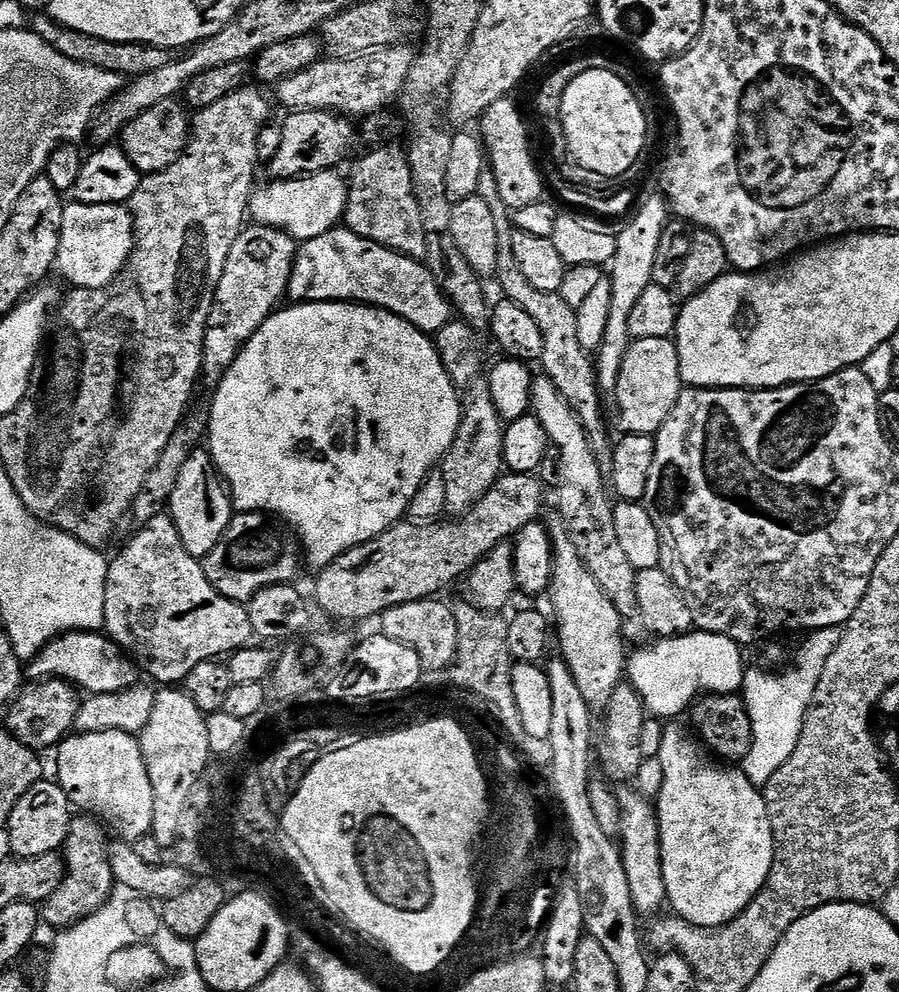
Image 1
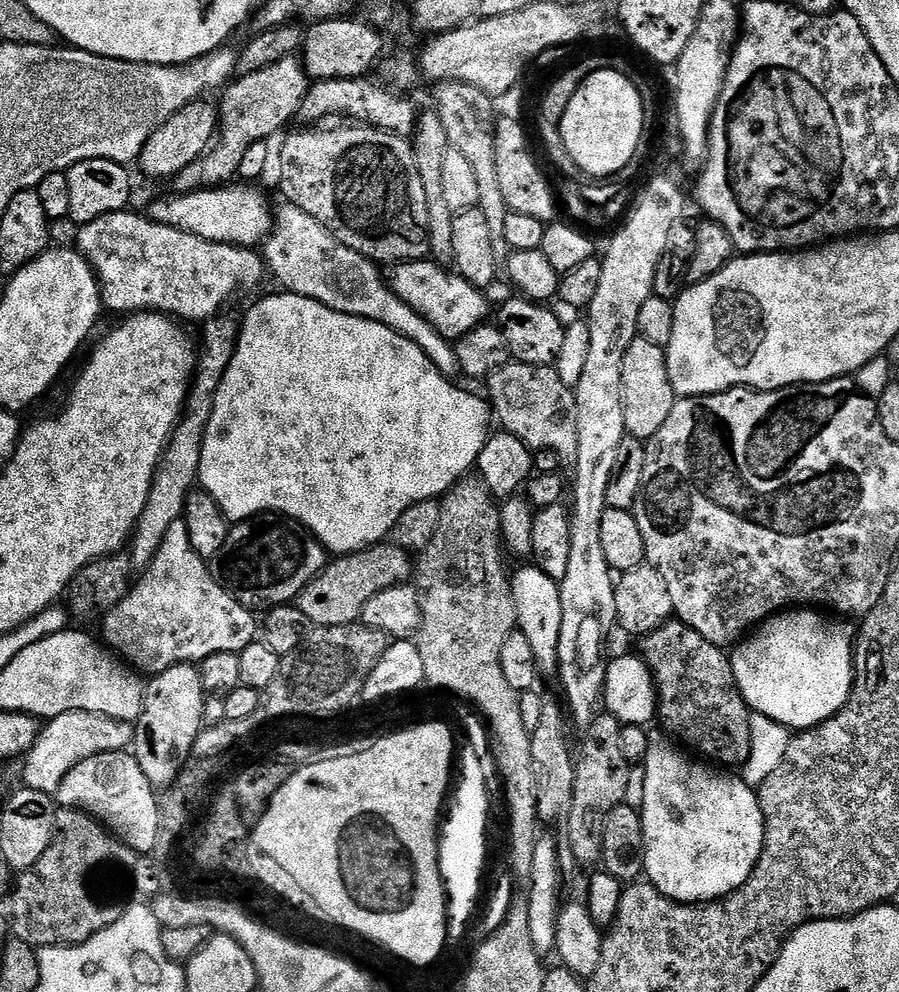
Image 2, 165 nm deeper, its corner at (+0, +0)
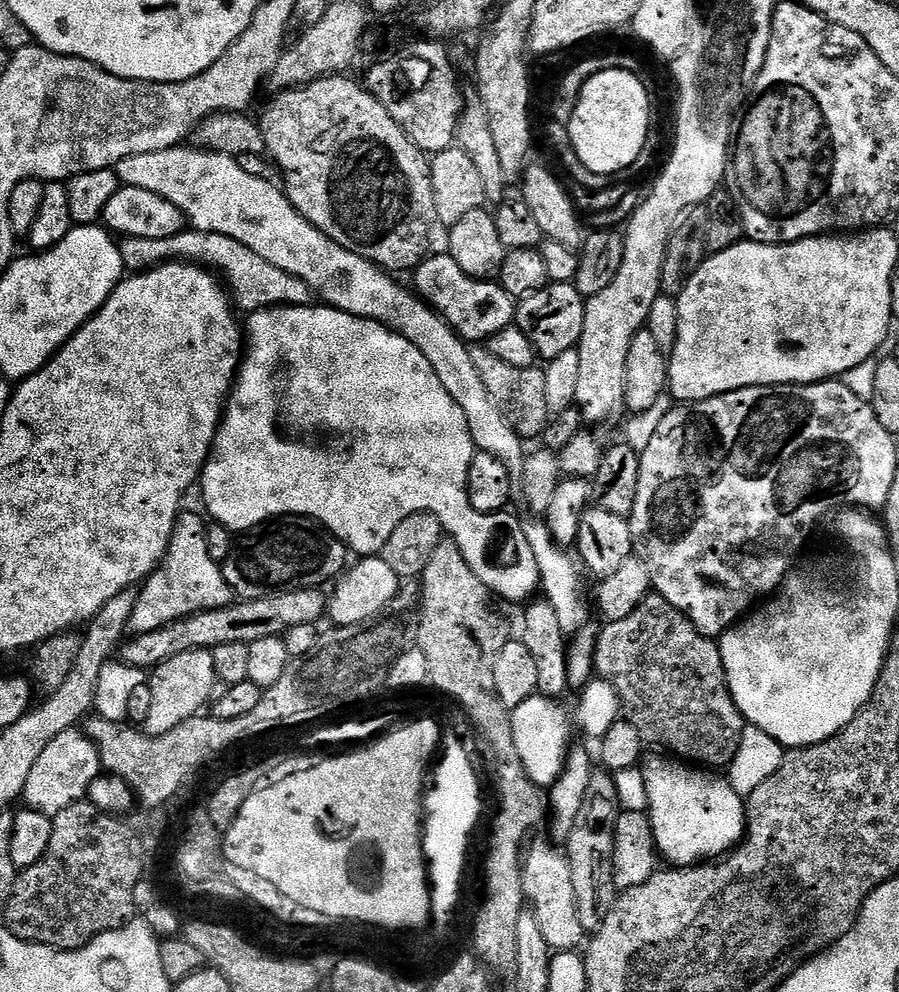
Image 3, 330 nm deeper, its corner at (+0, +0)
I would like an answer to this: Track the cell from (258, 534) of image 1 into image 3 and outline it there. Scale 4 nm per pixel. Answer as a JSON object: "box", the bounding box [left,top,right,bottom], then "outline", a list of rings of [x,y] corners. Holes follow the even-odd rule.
{"box":[222,518,350,600],"outline":[[[277,518],[237,535],[222,567],[233,593],[240,600],[253,600],[266,598],[271,592],[320,588],[327,580],[335,581],[349,564],[350,553],[346,545],[316,521],[307,518]]]}

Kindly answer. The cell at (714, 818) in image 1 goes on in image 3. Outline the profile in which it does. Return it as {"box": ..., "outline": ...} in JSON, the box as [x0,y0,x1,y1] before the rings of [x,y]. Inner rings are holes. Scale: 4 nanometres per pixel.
{"box":[642,754,746,868],"outline":[[[648,754],[642,761],[646,811],[654,826],[657,853],[677,868],[727,856],[746,835],[745,797],[735,792],[727,779],[719,780],[719,775],[703,767],[664,756]]]}

